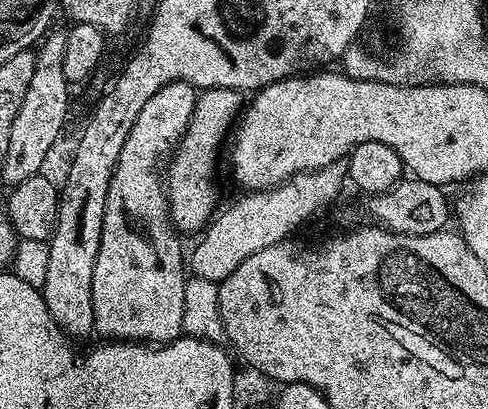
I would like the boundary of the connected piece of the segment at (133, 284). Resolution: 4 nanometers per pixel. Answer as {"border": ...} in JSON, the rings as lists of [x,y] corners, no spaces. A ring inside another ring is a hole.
{"border":[[[185,81],[172,82],[161,88],[159,92],[155,92],[155,95],[151,96],[146,104],[143,104],[139,115],[135,116],[131,132],[127,132],[127,140],[123,143],[123,150],[119,152],[119,160],[115,164],[113,175],[111,176],[111,184],[107,188],[107,200],[103,208],[103,232],[99,240],[99,256],[95,256],[95,272],[91,276],[91,300],[93,301],[93,311],[95,312],[93,324],[96,333],[98,335],[101,333],[105,337],[102,339],[124,340],[129,344],[164,344],[182,337],[183,292],[185,291],[185,279],[187,277],[187,258],[183,250],[181,254],[181,242],[177,239],[179,231],[174,226],[173,219],[169,216],[169,195],[163,181],[163,167],[173,151],[177,149],[181,138],[185,134],[185,129],[189,126],[189,120],[194,113],[198,95],[196,87],[187,84]]]}

